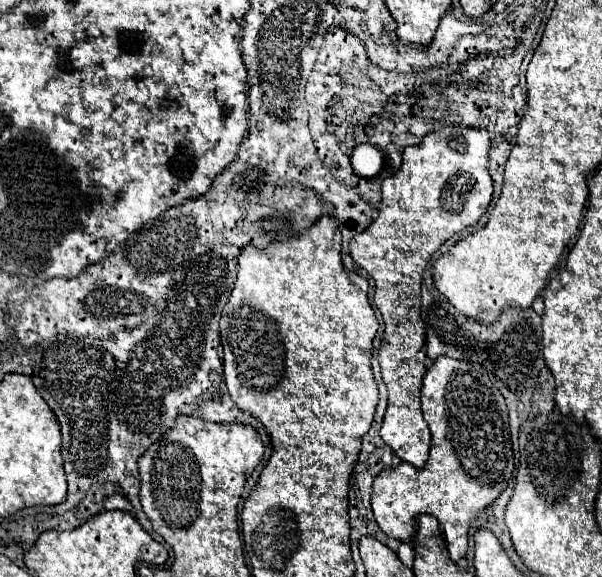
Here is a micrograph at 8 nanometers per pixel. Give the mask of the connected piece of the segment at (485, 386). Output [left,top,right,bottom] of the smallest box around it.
[371,357,513,561]

